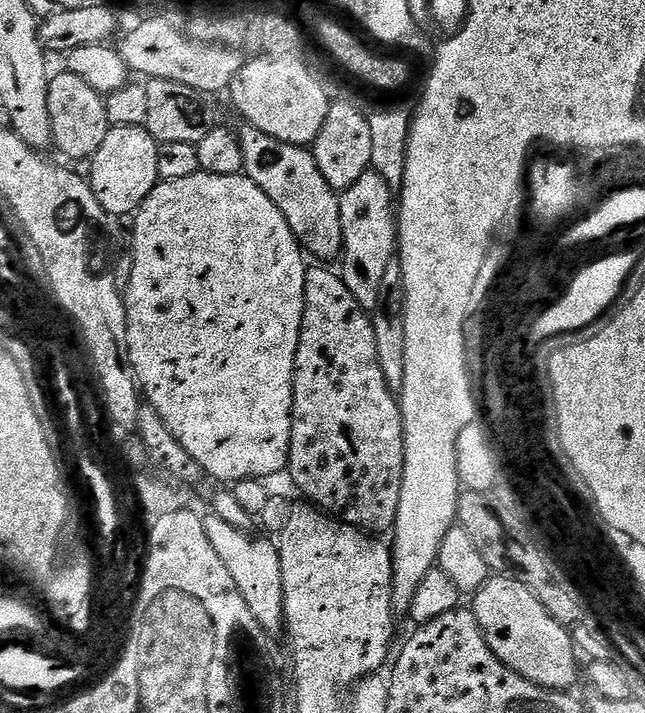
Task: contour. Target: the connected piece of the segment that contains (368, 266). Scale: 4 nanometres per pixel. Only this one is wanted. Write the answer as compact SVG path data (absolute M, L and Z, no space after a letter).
M366 171L352 186L341 191L340 213L344 231L344 255L342 275L346 290L366 310L377 307L382 278L392 261L398 256L398 204L394 199L394 189L382 174Z

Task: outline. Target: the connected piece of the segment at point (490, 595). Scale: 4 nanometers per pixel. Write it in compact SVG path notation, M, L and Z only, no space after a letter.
M493 575L471 600L472 613L478 618L478 626L490 650L507 668L543 688L568 690L573 687L578 649L566 629L522 582Z

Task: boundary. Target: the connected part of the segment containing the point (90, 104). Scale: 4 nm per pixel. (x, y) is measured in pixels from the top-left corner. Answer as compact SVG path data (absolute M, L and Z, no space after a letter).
M61 70L53 75L49 84L49 118L52 127L52 141L62 155L68 156L69 161L78 158L90 158L106 142L106 134L109 130L106 116L106 99L101 96L94 86L82 82L78 74Z

